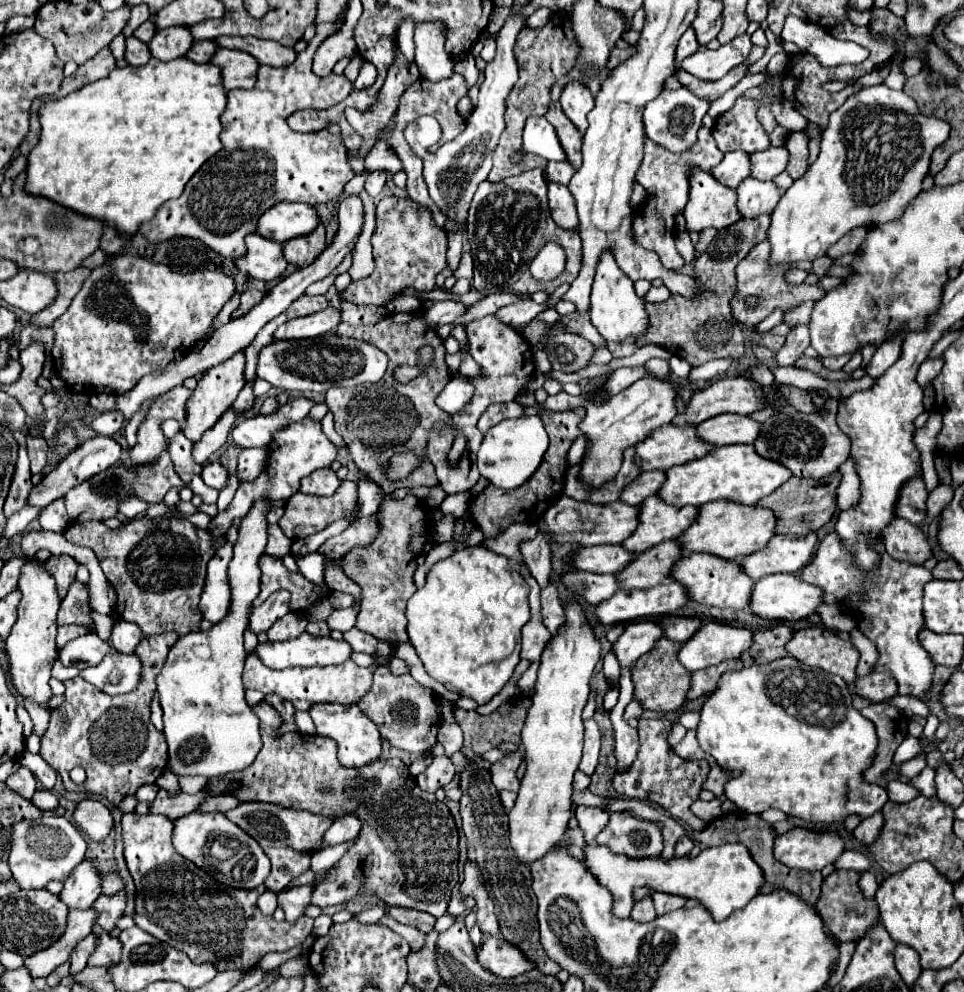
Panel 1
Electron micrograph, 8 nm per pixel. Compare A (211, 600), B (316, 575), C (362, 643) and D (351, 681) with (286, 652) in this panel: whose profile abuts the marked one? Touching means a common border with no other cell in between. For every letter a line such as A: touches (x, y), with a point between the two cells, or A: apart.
A: apart
B: apart
C: touches (348, 644)
D: touches (296, 665)

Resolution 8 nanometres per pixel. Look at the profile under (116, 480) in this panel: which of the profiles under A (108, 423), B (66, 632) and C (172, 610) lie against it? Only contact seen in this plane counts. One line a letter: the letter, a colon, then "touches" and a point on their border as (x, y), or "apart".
A: apart
B: apart
C: touches (87, 522)

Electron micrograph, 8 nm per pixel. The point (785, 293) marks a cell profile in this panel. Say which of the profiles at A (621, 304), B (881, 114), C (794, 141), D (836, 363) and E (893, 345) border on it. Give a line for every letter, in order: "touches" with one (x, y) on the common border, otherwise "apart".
A: apart
B: touches (769, 256)
C: apart
D: apart
E: apart

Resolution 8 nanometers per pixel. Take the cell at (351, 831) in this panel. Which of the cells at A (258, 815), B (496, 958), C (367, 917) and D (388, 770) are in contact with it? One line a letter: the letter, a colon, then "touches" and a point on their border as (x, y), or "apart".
A: touches (324, 833)
B: apart
C: apart
D: touches (357, 819)

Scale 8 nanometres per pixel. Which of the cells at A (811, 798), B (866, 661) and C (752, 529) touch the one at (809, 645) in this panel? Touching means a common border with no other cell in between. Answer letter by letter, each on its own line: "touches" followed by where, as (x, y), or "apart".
A: touches (820, 668)
B: touches (859, 656)
C: apart

